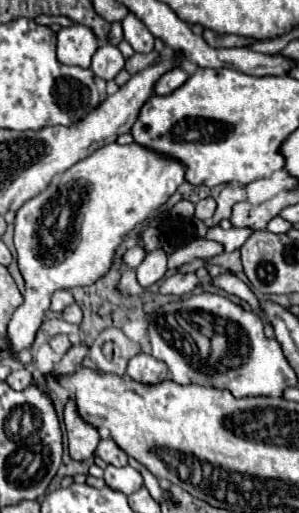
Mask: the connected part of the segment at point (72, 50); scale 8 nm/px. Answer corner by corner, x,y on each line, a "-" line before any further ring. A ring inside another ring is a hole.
85,25
63,27
57,33
57,59
65,65
79,65
87,69
97,49
99,39

